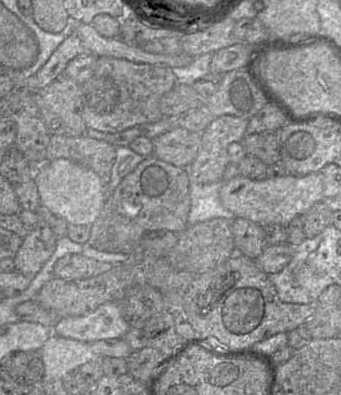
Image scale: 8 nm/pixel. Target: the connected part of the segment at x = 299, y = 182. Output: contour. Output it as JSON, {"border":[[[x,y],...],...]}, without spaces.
{"border":[[[318,173],[305,176],[292,176],[285,174],[276,178],[249,179],[237,175],[223,183],[219,192],[222,205],[229,210],[234,217],[248,219],[262,227],[279,224],[286,227],[295,217],[303,216],[314,204],[322,201],[323,182]]]}

